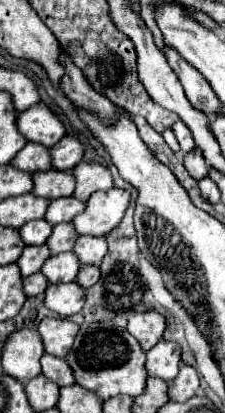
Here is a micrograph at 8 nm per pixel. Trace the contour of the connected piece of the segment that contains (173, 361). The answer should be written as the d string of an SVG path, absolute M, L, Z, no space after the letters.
M159 341L153 349L147 351L145 369L147 375L151 377L171 381L179 371L179 363L181 363L181 347L171 341Z

